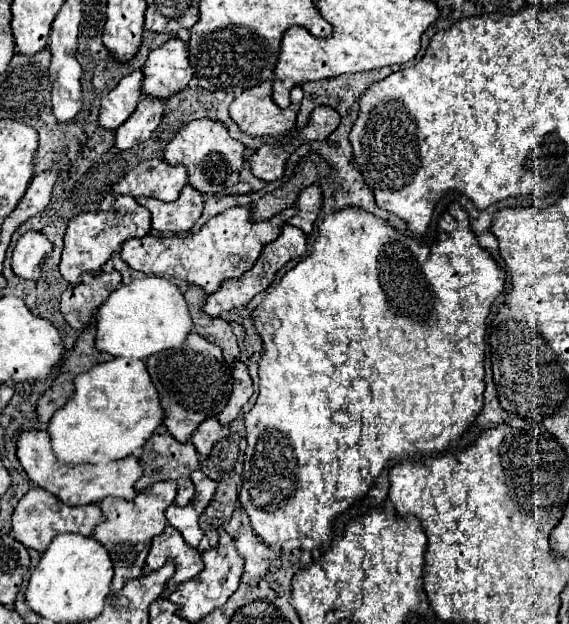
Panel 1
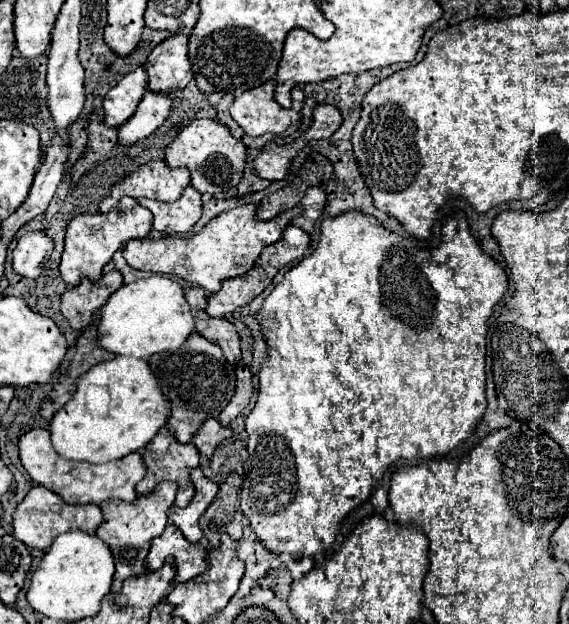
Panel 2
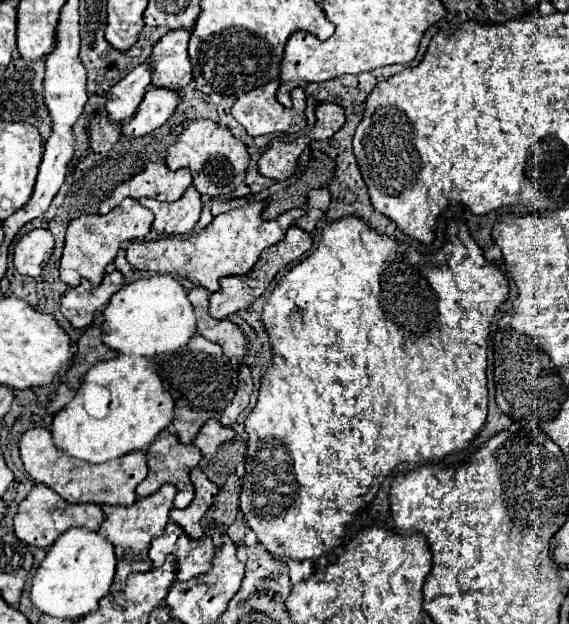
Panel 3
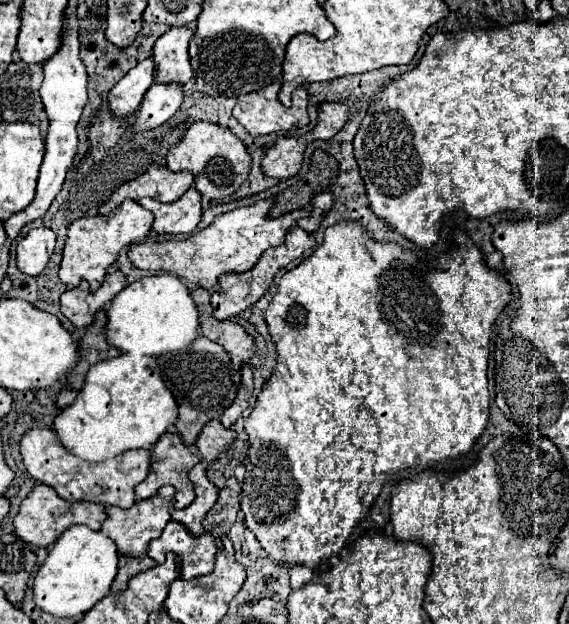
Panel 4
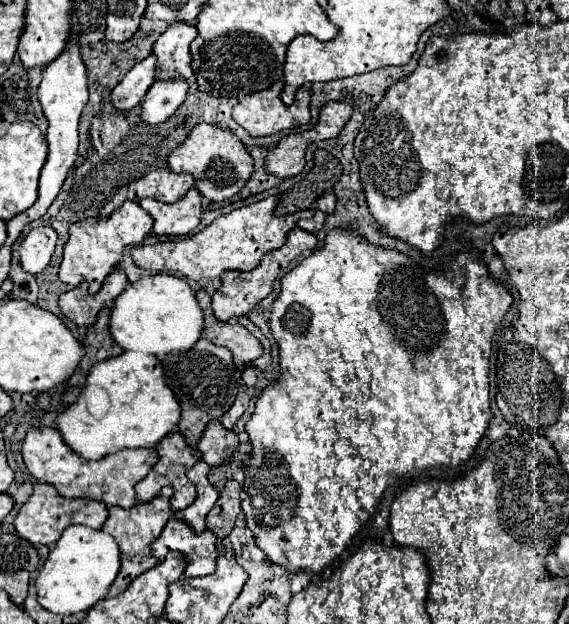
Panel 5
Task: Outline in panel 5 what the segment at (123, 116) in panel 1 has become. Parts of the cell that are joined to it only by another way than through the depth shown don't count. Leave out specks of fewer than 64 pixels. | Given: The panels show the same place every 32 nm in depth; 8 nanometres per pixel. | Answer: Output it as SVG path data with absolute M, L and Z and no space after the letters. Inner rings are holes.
M152 52L146 56L146 60L136 64L124 76L124 80L112 90L114 108L118 108L122 112L132 110L136 104L142 102L142 98L146 96L146 92L154 80L156 80L156 56Z

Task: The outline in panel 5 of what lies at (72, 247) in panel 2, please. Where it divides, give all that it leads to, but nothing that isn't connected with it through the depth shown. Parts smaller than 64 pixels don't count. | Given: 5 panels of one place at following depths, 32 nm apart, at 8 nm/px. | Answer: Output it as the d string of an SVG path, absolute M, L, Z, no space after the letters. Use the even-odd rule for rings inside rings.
M124 202L124 206L108 218L86 218L70 226L70 238L64 246L64 260L60 264L60 280L70 286L88 282L90 294L96 294L104 284L106 276L112 274L114 266L120 262L128 246L142 244L142 240L152 232L154 220L148 212L142 212L138 202Z

